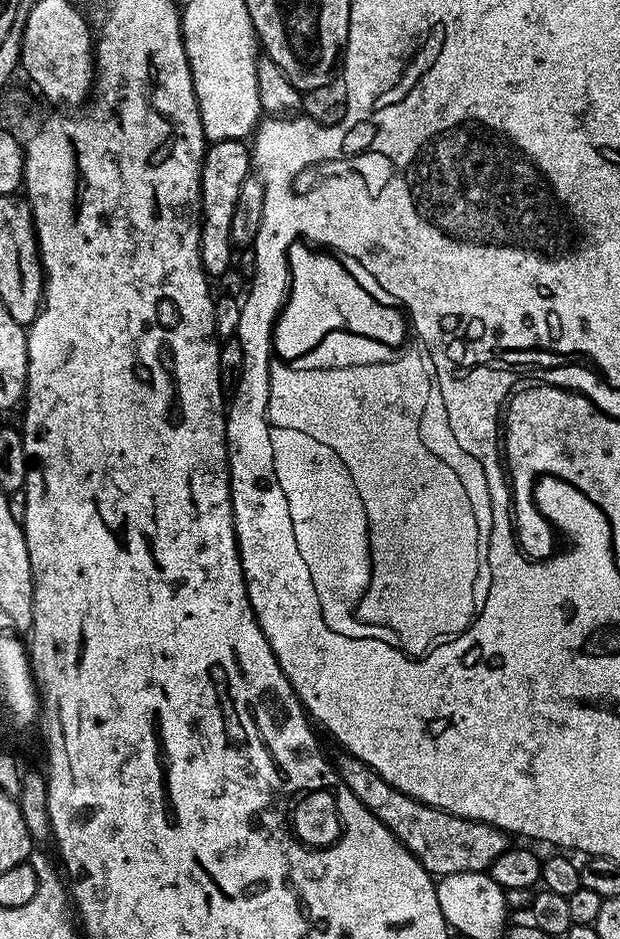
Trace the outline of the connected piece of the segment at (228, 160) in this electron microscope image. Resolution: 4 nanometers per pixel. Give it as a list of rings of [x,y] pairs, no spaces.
[[[243,140],[209,143],[204,154],[200,183],[200,264],[209,277],[219,278],[234,264],[234,245],[230,238],[230,221],[238,203],[238,190],[250,175],[250,148]]]

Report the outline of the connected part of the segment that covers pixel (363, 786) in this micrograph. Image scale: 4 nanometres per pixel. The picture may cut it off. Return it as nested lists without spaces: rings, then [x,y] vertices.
[[[340,754],[340,757],[335,757],[334,767],[342,782],[350,786],[350,794],[354,794],[354,798],[358,798],[358,802],[362,802],[362,806],[366,806],[366,810],[370,810],[370,814],[374,814],[374,818],[378,818],[378,822],[382,822],[382,826],[386,826],[386,830],[390,830],[390,834],[394,834],[394,838],[398,838],[398,842],[402,842],[402,846],[406,846],[406,850],[410,850],[410,854],[414,854],[433,877],[466,871],[487,872],[494,858],[510,846],[509,833],[501,828],[423,804],[390,786],[390,782],[383,780],[356,756]]]

